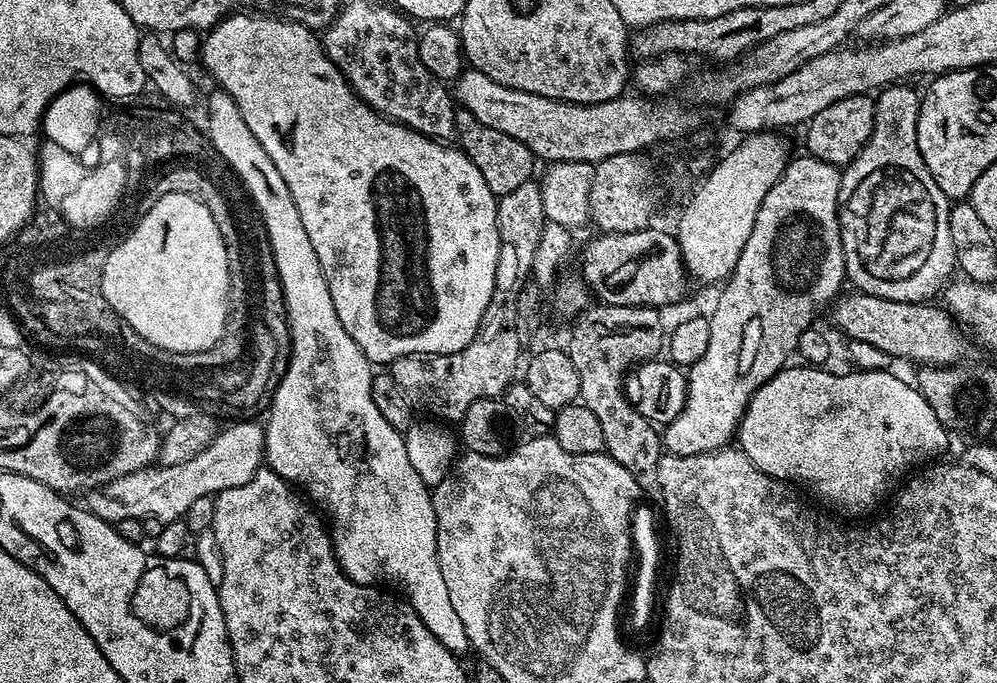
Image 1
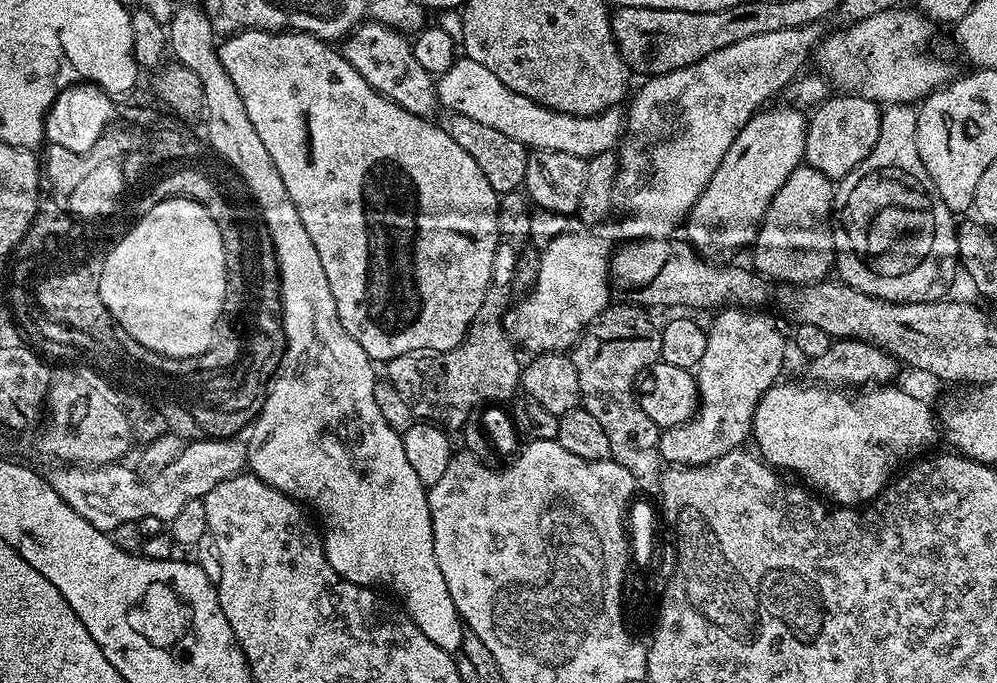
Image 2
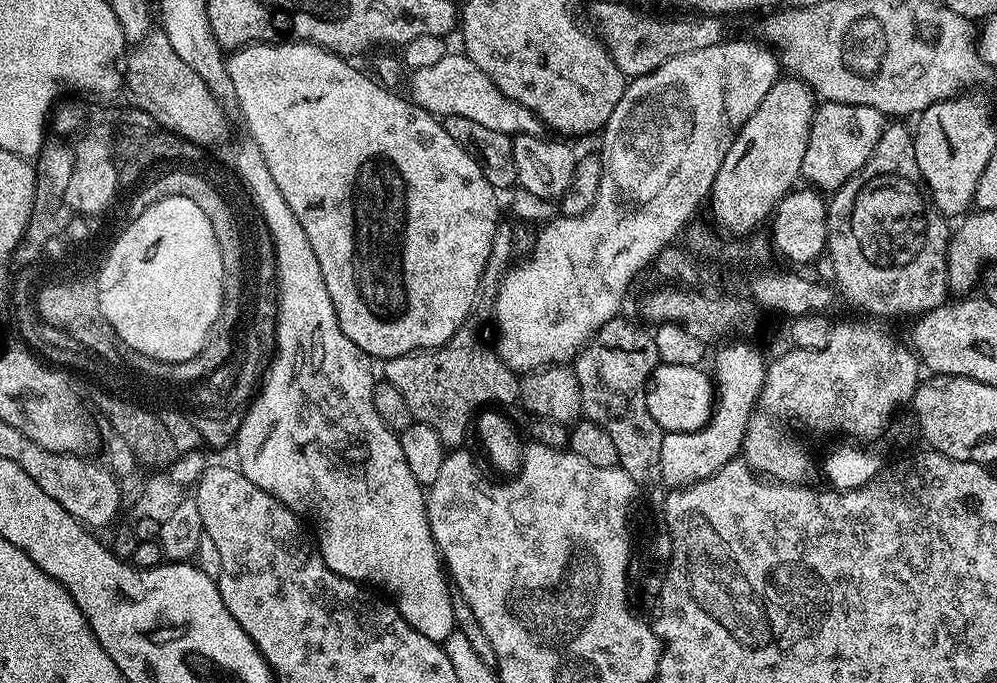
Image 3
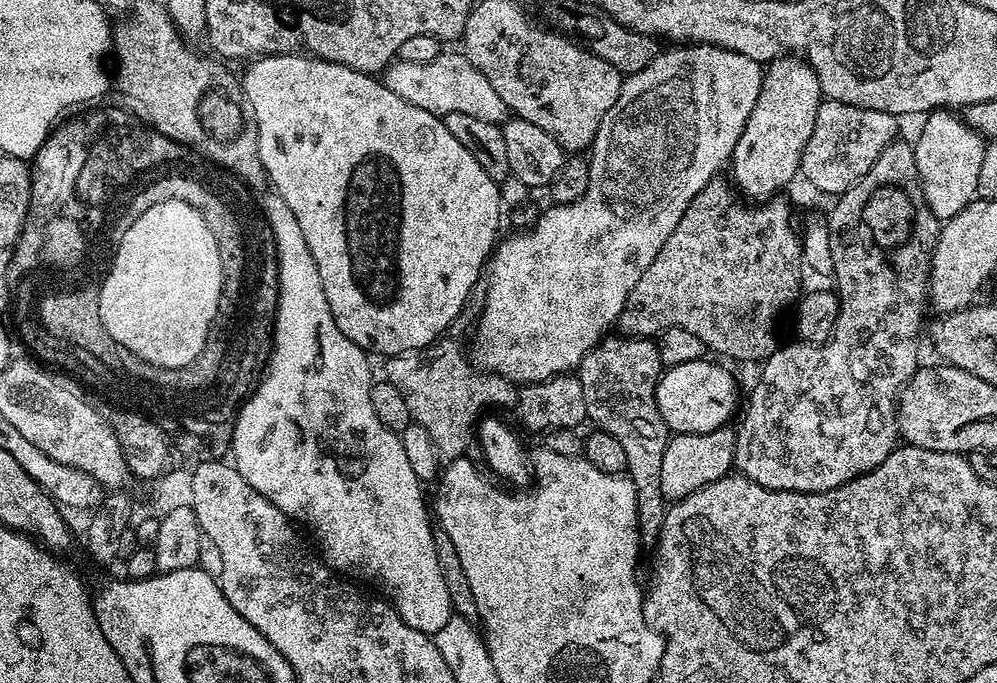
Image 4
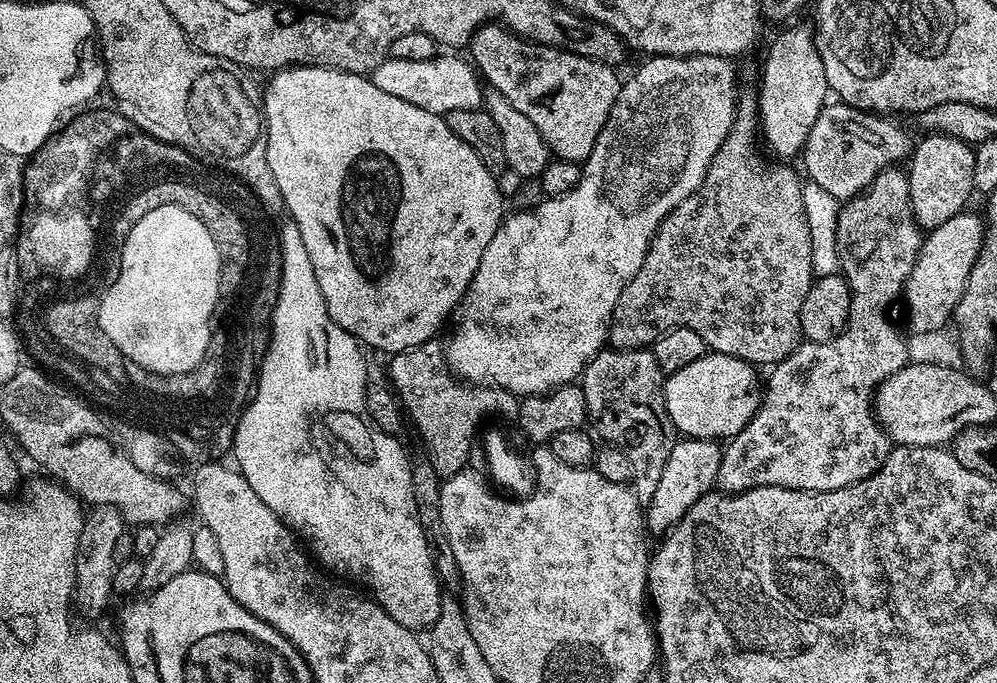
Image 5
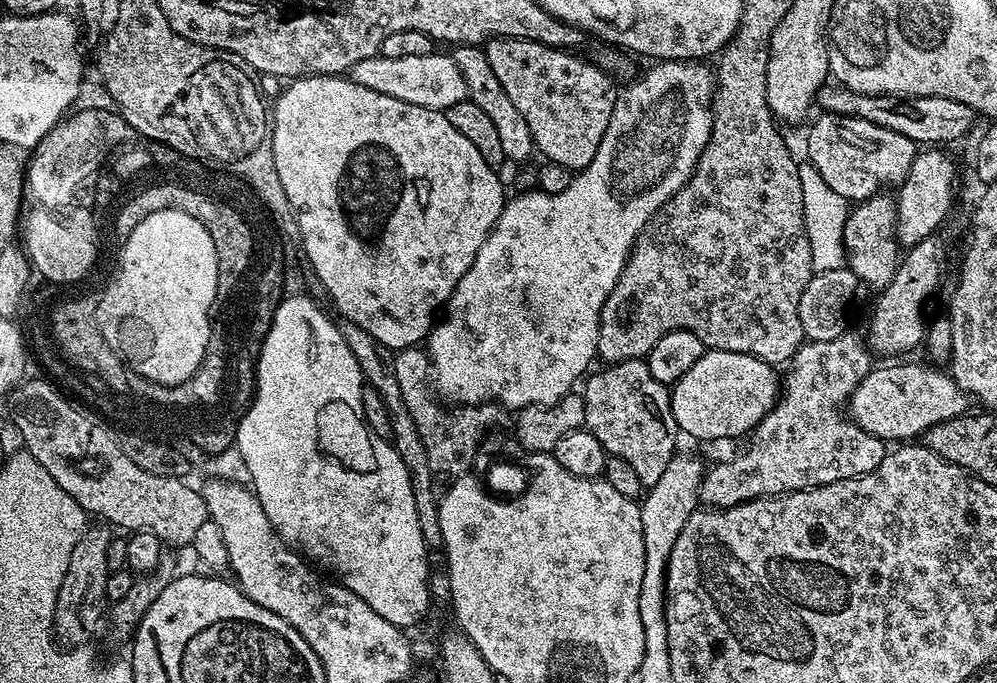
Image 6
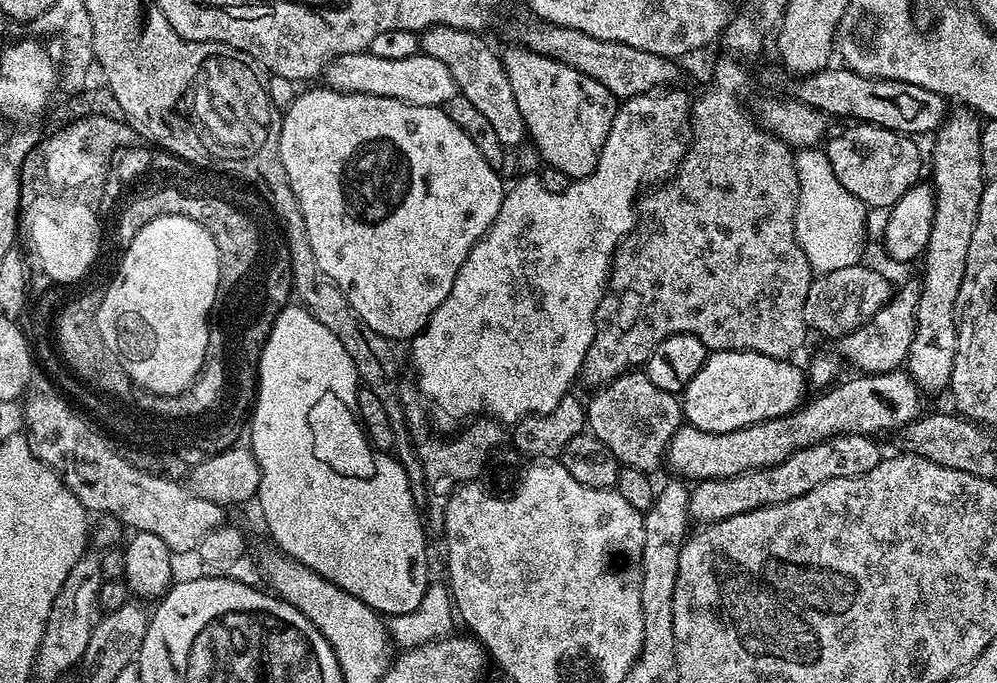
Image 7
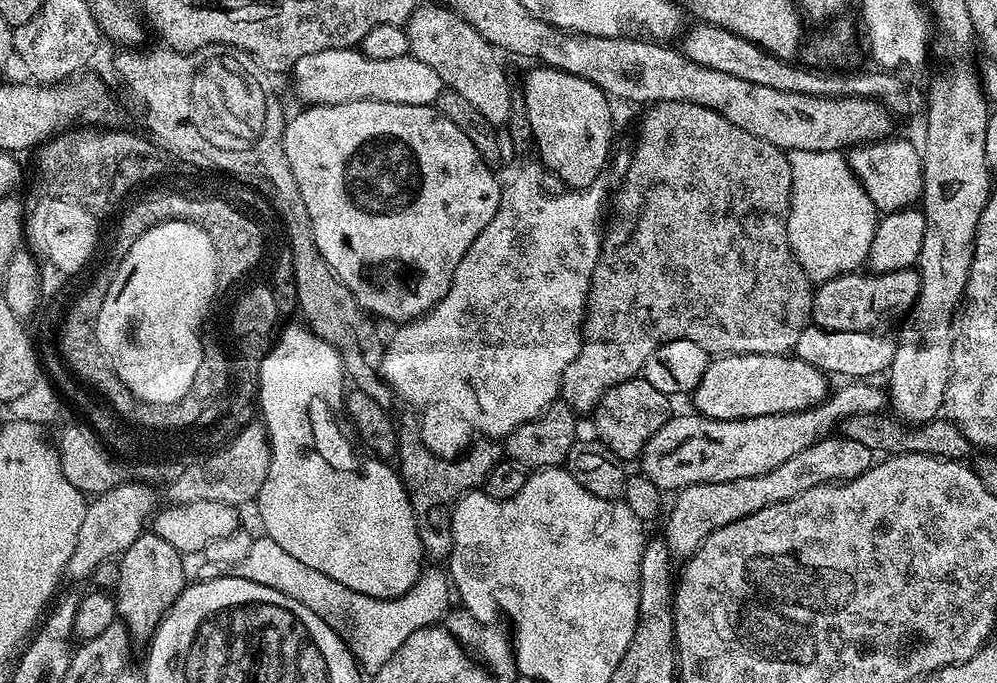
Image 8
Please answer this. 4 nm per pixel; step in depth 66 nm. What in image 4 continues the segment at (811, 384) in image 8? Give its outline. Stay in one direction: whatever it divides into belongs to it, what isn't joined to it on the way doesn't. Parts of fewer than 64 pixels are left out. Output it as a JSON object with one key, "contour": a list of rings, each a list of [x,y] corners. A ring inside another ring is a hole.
{"contour":[[[708,358],[664,368],[656,384],[658,414],[662,414],[672,434],[706,434],[725,427],[729,423],[728,419],[737,415],[736,403],[739,400],[741,403],[742,392],[740,396],[735,378],[722,365],[711,364]]]}

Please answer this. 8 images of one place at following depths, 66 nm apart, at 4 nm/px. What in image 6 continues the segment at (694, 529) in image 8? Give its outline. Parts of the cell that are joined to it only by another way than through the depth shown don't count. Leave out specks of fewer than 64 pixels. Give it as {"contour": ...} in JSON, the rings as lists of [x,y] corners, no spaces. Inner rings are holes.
{"contour":[[[845,334],[834,338],[830,342],[805,342],[801,344],[790,361],[788,373],[782,376],[782,391],[780,399],[776,401],[775,407],[770,410],[770,414],[766,414],[766,418],[758,427],[752,429],[750,433],[750,441],[752,445],[745,450],[741,456],[736,456],[733,460],[724,460],[721,464],[716,464],[707,469],[704,482],[700,487],[700,498],[705,505],[715,506],[717,508],[733,508],[735,504],[745,504],[751,500],[761,500],[763,496],[783,496],[786,492],[806,492],[818,486],[826,486],[830,482],[838,482],[839,480],[849,480],[855,476],[865,476],[870,474],[870,470],[874,470],[881,464],[886,455],[885,441],[879,440],[874,434],[870,434],[866,430],[862,430],[855,422],[850,419],[845,412],[849,398],[854,394],[854,390],[866,378],[866,374],[871,372],[874,367],[873,353],[870,351],[867,343],[863,339],[860,340],[853,334]]]}

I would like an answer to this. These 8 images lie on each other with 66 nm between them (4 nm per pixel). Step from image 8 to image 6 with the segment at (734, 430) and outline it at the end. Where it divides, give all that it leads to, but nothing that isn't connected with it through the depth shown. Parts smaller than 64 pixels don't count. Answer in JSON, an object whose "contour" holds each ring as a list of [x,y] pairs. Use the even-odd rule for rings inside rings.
{"contour":[[[888,362],[885,368],[873,367],[866,378],[856,387],[854,394],[846,405],[850,419],[862,430],[874,434],[885,442],[912,442],[923,437],[930,426],[938,426],[938,422],[946,422],[958,418],[969,411],[970,398],[966,395],[947,371],[939,372],[936,368],[927,368],[924,364],[900,364],[904,362]]]}

